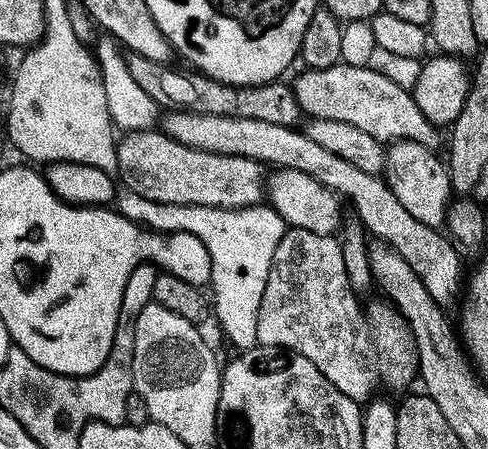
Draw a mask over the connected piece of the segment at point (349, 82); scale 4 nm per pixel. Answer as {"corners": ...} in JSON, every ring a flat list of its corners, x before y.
{"corners":[[341,61,329,69,300,72,293,79,293,88,304,116,349,123,382,143,407,139,431,150,438,148,440,130,418,108,414,94,371,67,345,65]]}

